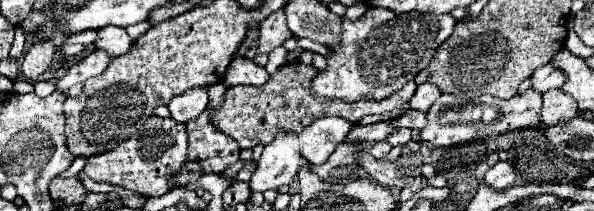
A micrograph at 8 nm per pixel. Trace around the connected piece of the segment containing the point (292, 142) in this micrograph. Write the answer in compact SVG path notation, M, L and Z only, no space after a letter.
M278 134L268 146L264 146L256 172L252 174L252 192L266 192L284 184L292 184L298 176L300 148L296 134Z

